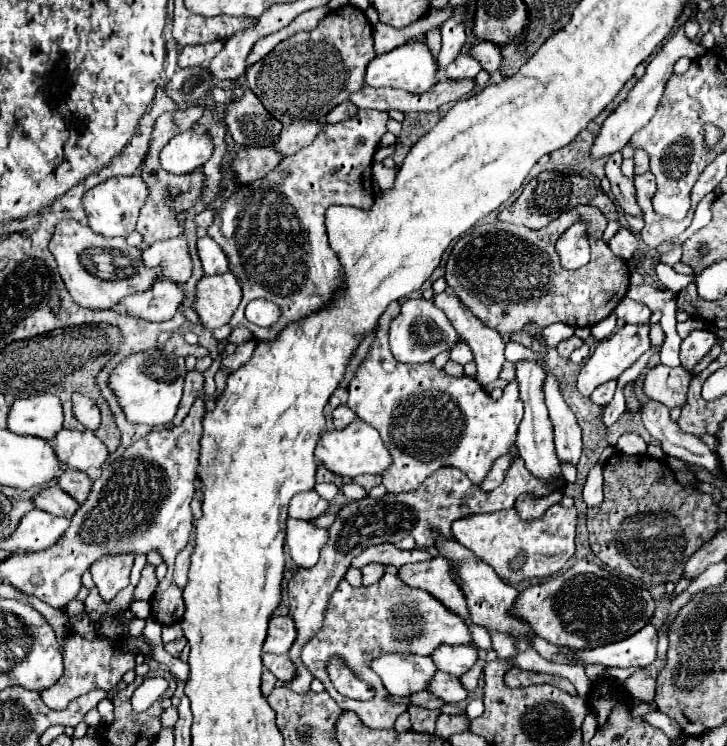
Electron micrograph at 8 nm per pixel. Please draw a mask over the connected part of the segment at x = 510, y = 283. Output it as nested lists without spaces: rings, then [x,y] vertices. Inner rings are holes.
[[[580,205],[564,213],[548,227],[532,231],[512,223],[482,223],[462,235],[446,263],[446,283],[456,291],[458,299],[490,329],[498,333],[516,333],[524,325],[546,327],[556,321],[570,327],[592,327],[606,319],[624,299],[630,285],[630,271],[624,259],[616,257],[606,243],[600,241],[608,219],[596,207]],[[572,223],[588,223],[588,243],[592,259],[578,271],[560,267],[556,255],[556,239]]]

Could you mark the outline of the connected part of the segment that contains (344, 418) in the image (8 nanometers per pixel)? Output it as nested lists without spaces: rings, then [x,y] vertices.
[[[346,405],[336,407],[334,413],[332,413],[332,423],[334,423],[336,429],[344,429],[344,427],[348,427],[348,423],[352,423],[354,419],[356,419],[356,415],[354,415]]]

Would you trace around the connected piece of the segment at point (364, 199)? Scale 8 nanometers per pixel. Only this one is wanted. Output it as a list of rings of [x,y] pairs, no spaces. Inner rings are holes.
[[[358,111],[352,119],[328,125],[320,131],[312,145],[300,149],[298,153],[286,157],[272,173],[266,177],[242,185],[222,207],[216,211],[214,223],[208,227],[208,235],[224,249],[230,261],[230,271],[238,277],[240,287],[244,291],[242,303],[232,315],[232,328],[242,325],[248,327],[256,339],[274,339],[288,323],[296,323],[302,317],[326,307],[334,297],[334,291],[342,283],[342,269],[338,257],[332,253],[324,229],[324,213],[330,205],[352,205],[360,209],[368,209],[374,199],[372,189],[372,157],[378,149],[380,137],[386,133],[388,113],[384,111]],[[254,299],[266,299],[280,307],[280,319],[264,329],[256,327],[248,319],[244,319],[244,309]]]

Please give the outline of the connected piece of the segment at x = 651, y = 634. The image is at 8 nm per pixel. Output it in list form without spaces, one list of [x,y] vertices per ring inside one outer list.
[[[648,623],[638,633],[610,643],[606,647],[584,649],[578,653],[578,659],[584,663],[598,663],[604,667],[646,667],[656,661],[658,645],[658,627]]]

